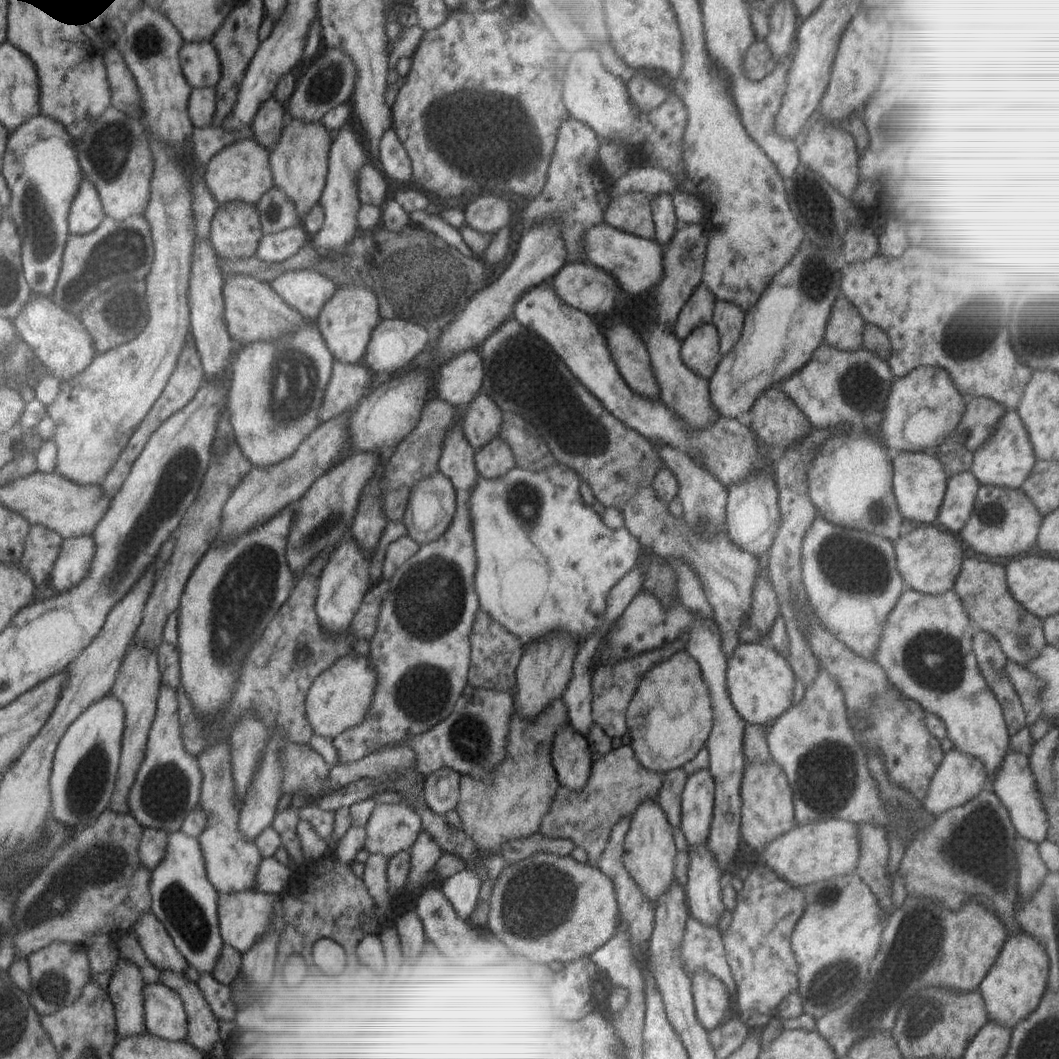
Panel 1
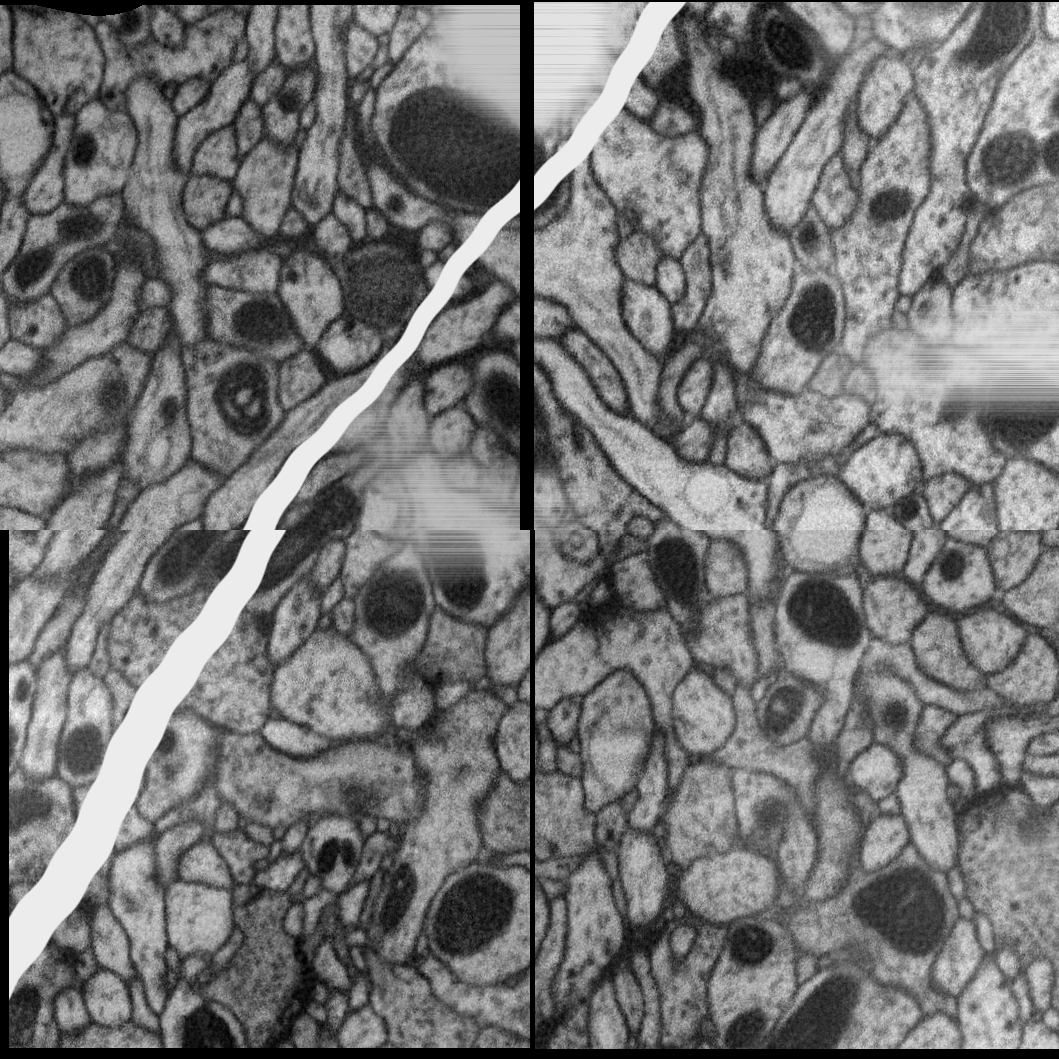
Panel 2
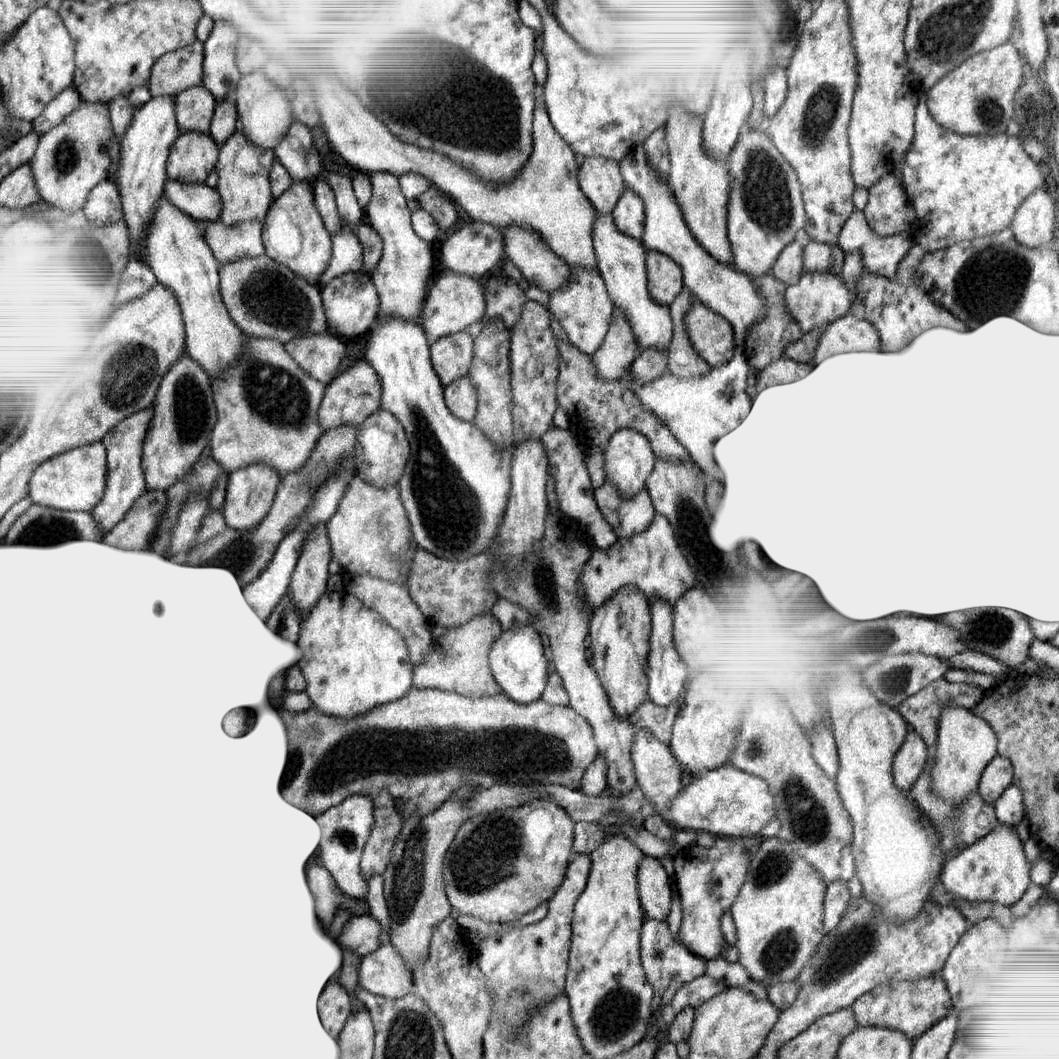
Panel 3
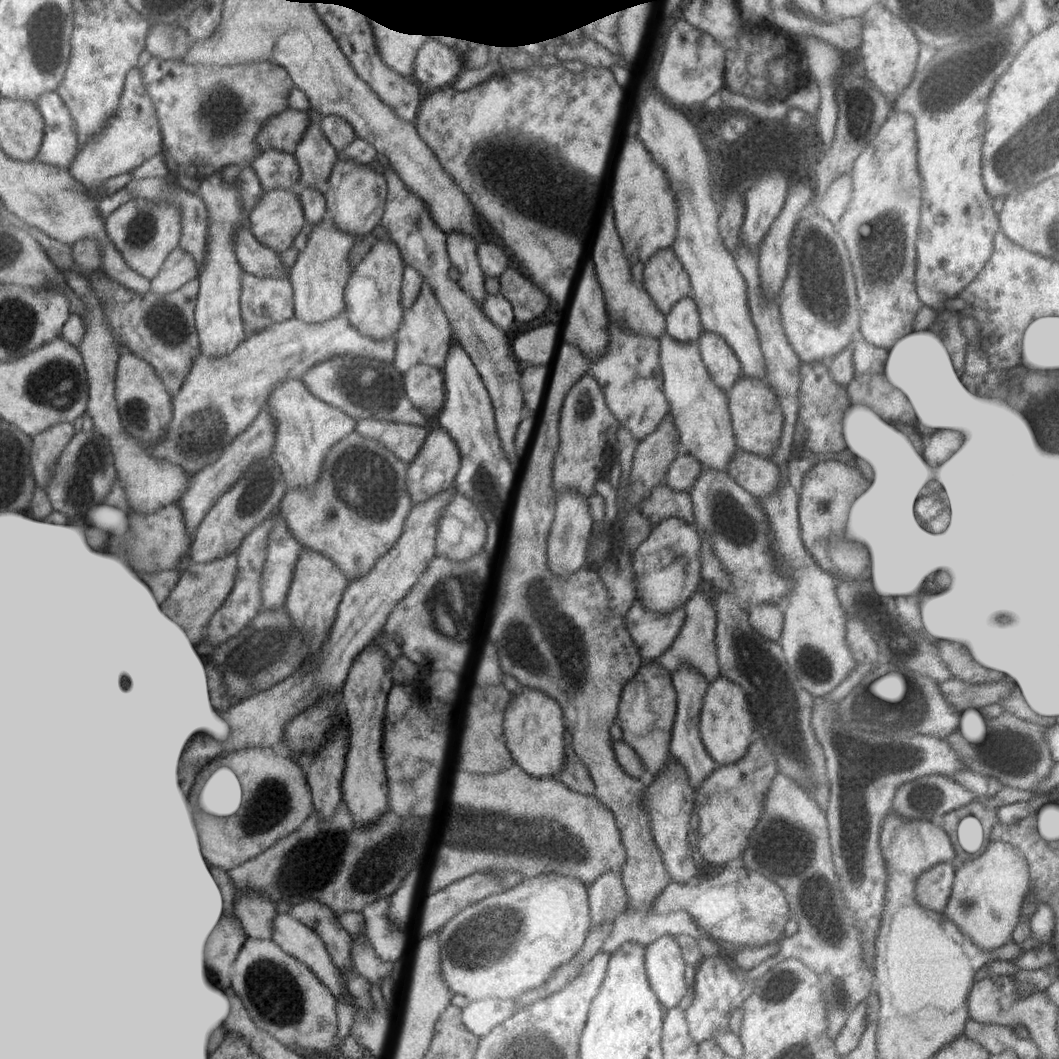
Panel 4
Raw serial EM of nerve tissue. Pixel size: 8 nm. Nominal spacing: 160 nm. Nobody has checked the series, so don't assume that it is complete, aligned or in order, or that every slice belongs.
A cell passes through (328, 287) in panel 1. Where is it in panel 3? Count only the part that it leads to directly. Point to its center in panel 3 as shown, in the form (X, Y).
(244, 241)

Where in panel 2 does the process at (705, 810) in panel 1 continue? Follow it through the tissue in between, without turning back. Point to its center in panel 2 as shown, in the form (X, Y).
(654, 784)

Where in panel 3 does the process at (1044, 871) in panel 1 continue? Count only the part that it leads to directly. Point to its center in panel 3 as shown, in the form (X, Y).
(994, 869)

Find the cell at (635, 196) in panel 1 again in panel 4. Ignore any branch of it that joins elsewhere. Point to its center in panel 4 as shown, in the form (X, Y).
(666, 281)

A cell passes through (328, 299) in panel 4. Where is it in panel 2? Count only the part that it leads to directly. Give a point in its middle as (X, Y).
(265, 182)

